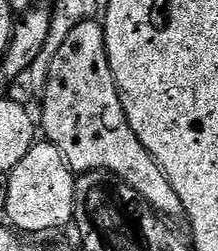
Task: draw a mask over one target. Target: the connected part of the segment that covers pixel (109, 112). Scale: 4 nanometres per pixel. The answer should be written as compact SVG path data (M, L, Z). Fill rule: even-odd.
M99 20L82 21L67 36L66 43L50 63L42 96L44 106L40 109L40 117L38 113L39 128L47 141L62 151L73 173L112 173L138 191L144 202L165 221L185 220L186 207L182 207L178 191L170 187L170 179L166 179L150 151L142 147L126 119L126 111L122 111L122 99L108 62L104 26Z

